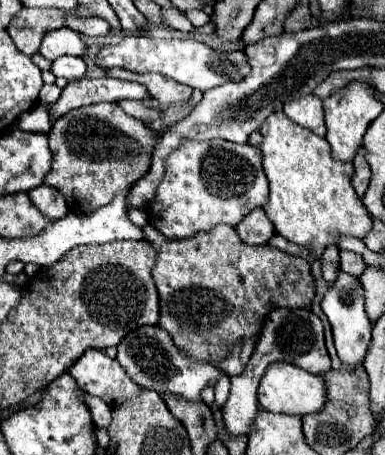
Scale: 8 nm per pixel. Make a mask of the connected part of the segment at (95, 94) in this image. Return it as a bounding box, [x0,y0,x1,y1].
[51,77,151,119]

